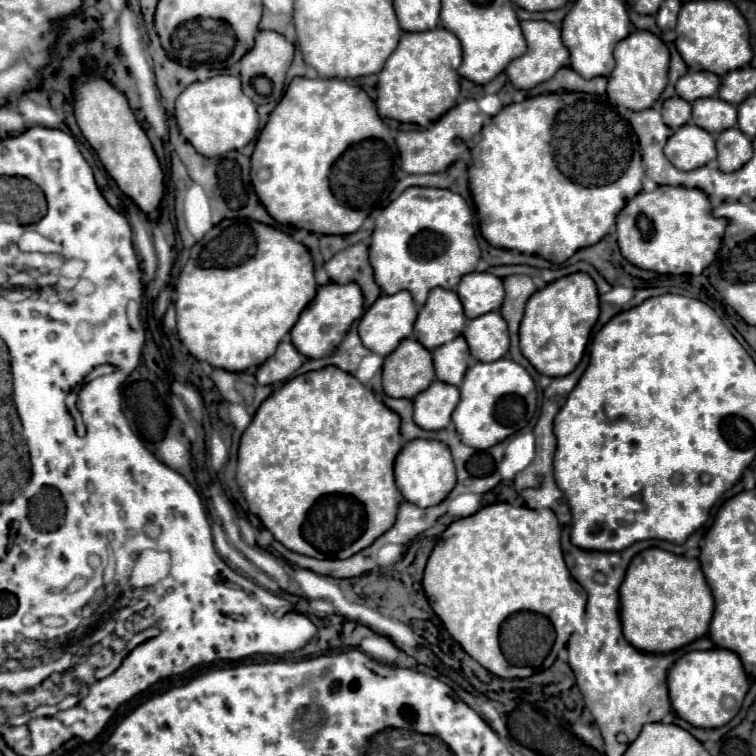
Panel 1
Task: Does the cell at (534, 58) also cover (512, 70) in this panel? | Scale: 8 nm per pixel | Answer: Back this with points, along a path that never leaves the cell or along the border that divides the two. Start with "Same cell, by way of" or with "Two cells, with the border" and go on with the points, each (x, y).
Same cell, by way of (522, 63)

